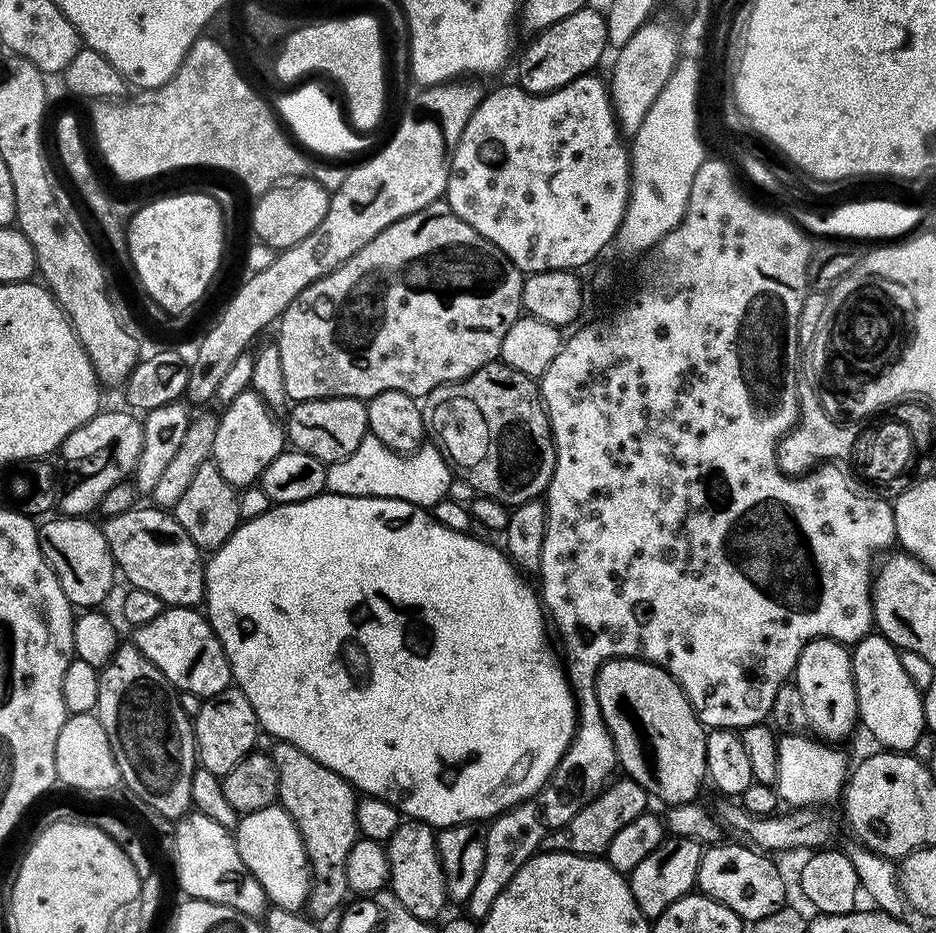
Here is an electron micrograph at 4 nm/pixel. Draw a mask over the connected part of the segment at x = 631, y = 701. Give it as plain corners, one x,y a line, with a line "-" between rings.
608,660
598,670
596,679
596,693
598,694
598,706
600,707
600,719
604,721
604,731
610,744
616,747
616,756
620,759
620,764
624,767
623,775
629,780
638,782
648,791
649,797
665,800
665,805
690,804
697,799
696,796
703,788
706,788
708,771
706,770
706,729
701,724
700,719
696,717
696,711
692,709
691,702
686,698
686,694
673,676
666,670
662,670
658,665
651,664
645,660

